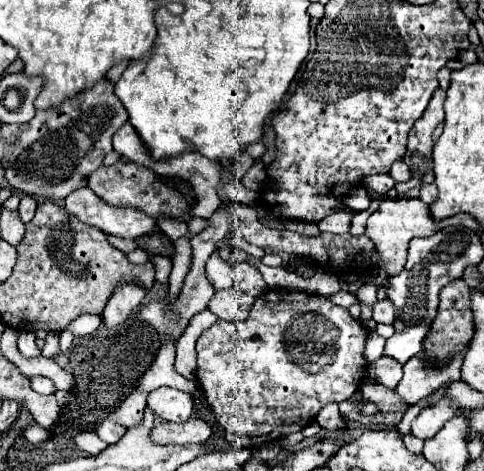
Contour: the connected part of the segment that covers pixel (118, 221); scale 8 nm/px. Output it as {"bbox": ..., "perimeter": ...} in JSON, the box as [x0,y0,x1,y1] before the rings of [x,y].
{"bbox":[64,189,156,239],"perimeter":[[[78,189],[64,199],[64,207],[68,213],[76,215],[82,223],[94,225],[104,233],[112,233],[116,237],[136,239],[140,235],[148,235],[156,231],[156,221],[138,213],[138,209],[118,209],[106,205],[92,189]]]}

